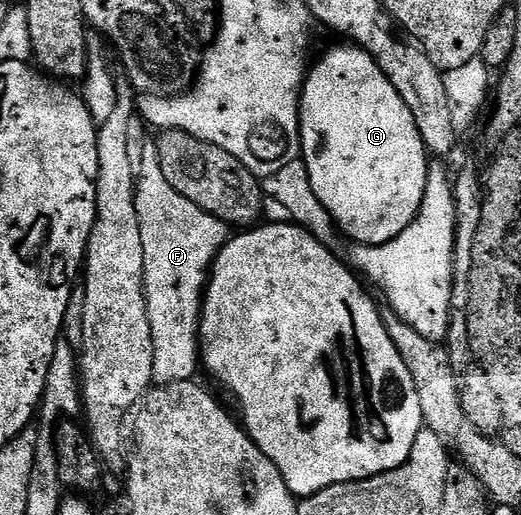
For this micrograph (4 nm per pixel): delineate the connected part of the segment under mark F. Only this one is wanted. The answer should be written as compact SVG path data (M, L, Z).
M157 143L144 146L144 162L136 169L136 214L140 222L140 243L144 246L144 282L142 289L146 295L148 310L148 326L152 330L152 362L153 381L159 385L170 385L193 379L200 368L200 341L198 325L202 319L202 297L208 283L211 268L218 251L226 245L232 232L220 218L200 210L184 194L180 194L172 186L168 186L168 178L164 178L164 170L160 166Z

